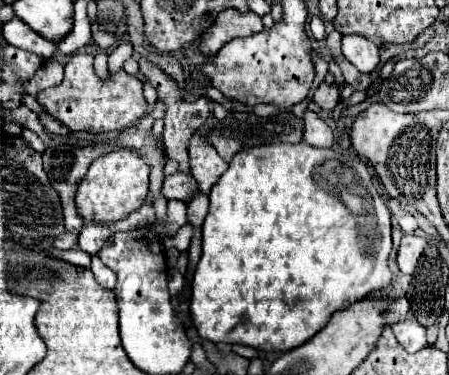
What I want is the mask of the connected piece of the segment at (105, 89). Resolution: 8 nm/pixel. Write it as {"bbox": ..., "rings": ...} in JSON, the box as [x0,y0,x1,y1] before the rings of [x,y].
{"bbox":[39,53,147,135],"rings":[[[77,53],[65,65],[65,77],[61,85],[41,91],[39,103],[47,109],[51,117],[67,125],[71,131],[87,131],[95,135],[119,133],[133,127],[147,113],[147,101],[143,97],[143,83],[137,77],[119,71],[107,81],[101,81],[93,71],[93,55]]]}

